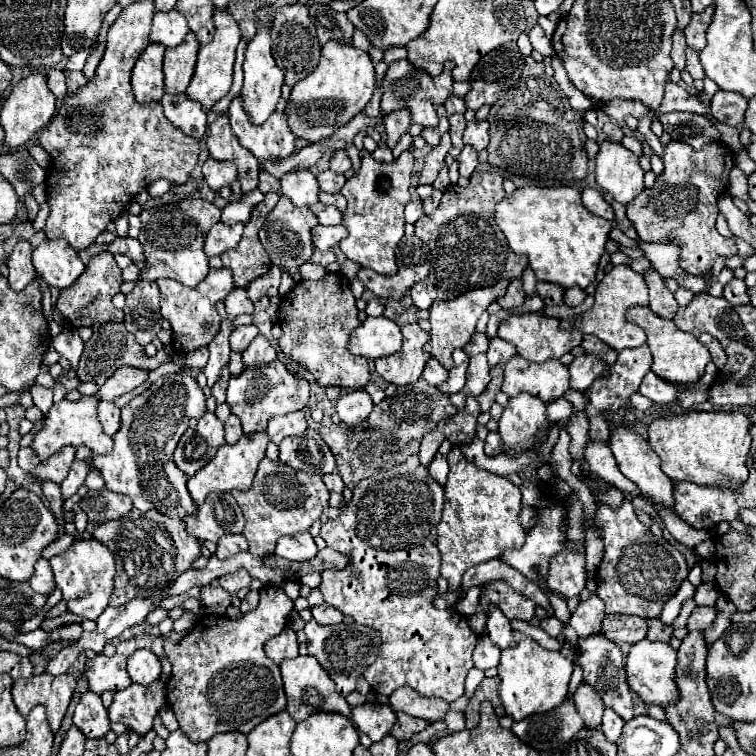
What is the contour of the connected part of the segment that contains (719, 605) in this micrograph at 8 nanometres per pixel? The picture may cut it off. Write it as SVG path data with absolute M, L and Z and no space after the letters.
M720 595L720 599L716 601L716 619L714 619L712 627L708 627L704 633L708 645L714 643L730 627L734 613L736 613L736 605L730 599L726 599L724 595Z

